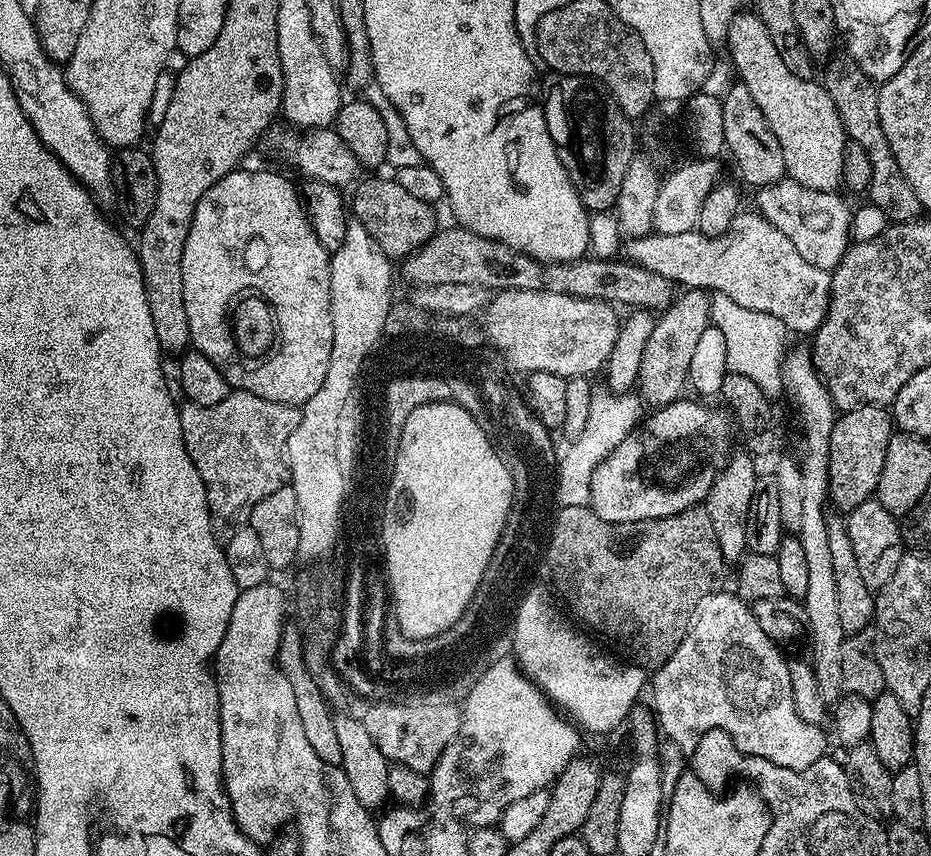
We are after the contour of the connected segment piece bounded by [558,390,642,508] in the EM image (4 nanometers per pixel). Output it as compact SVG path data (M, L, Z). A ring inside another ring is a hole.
M608 390L593 391L590 402L590 422L586 422L586 430L582 430L582 434L575 437L578 446L570 450L570 454L562 466L562 478L560 478L560 498L562 500L558 504L559 507L586 506L584 498L588 492L586 482L590 476L590 468L600 464L624 438L634 431L641 419L640 408L642 409L641 401L635 395L613 395Z

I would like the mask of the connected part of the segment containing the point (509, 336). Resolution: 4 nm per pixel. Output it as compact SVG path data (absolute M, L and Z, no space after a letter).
M506 290L504 292L496 292L488 301L487 308L483 309L482 320L486 324L486 331L492 333L492 339L504 349L507 353L509 362L513 369L521 368L524 374L530 372L549 372L550 374L558 374L565 378L570 376L586 376L591 377L592 372L598 373L605 367L611 357L611 351L614 350L615 340L618 338L619 330L621 327L621 317L616 317L617 309L609 304L606 300L583 300L577 296L567 296L566 294L554 294L546 290Z

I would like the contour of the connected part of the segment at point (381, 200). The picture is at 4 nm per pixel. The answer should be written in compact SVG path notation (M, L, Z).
M394 178L388 180L367 180L361 179L355 185L352 200L350 196L350 212L378 242L378 246L389 258L403 258L412 252L417 252L431 236L438 231L436 225L436 208L427 204L400 186Z

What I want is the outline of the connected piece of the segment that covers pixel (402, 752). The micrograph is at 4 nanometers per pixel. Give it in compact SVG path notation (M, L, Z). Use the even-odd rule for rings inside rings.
M387 702L372 704L362 713L366 730L374 738L374 746L392 764L405 764L410 770L428 774L436 767L440 748L456 730L457 712L453 708L393 708Z

